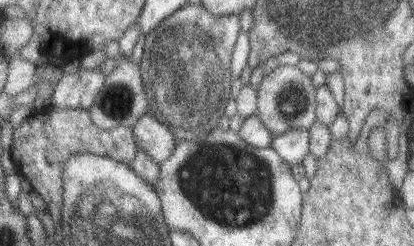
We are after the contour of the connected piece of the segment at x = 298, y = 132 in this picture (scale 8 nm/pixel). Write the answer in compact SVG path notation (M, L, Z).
M286 129L286 131L273 135L269 147L285 163L300 164L308 152L308 132L302 129Z

